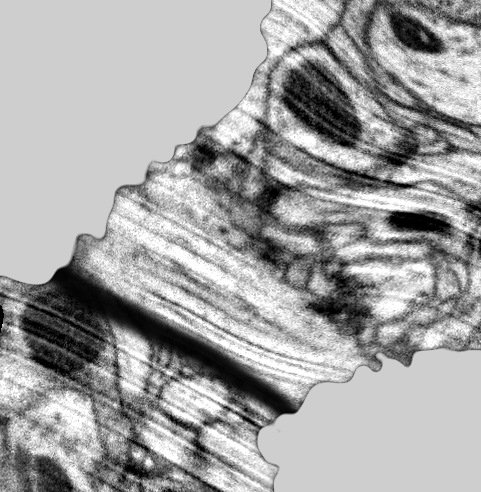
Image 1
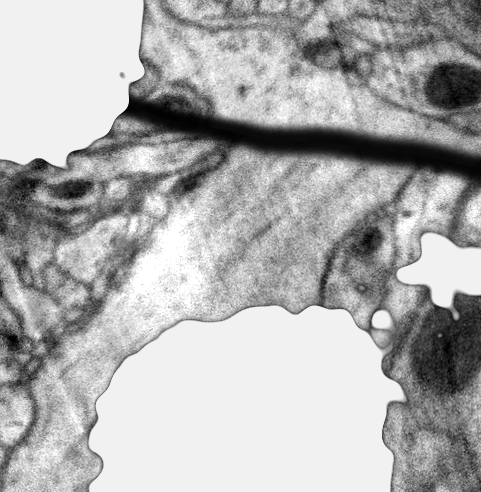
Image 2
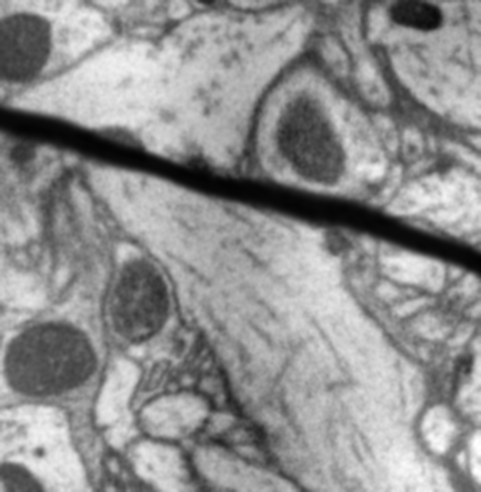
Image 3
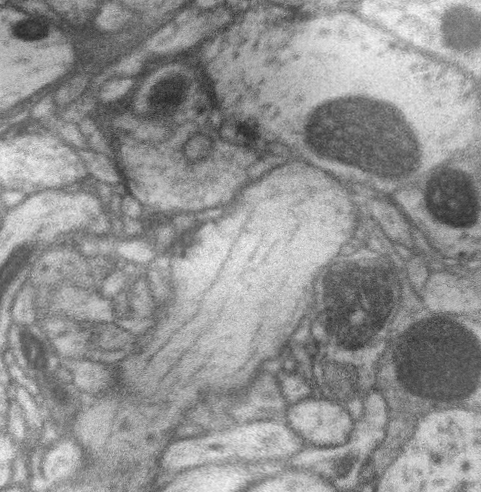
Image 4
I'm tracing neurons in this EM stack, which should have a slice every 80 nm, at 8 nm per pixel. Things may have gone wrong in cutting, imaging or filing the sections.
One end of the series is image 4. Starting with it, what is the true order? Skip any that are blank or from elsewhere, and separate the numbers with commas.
4, 3, 1, 2

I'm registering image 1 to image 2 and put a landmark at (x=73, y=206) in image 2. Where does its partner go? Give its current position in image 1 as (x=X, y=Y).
(x=413, y=236)

